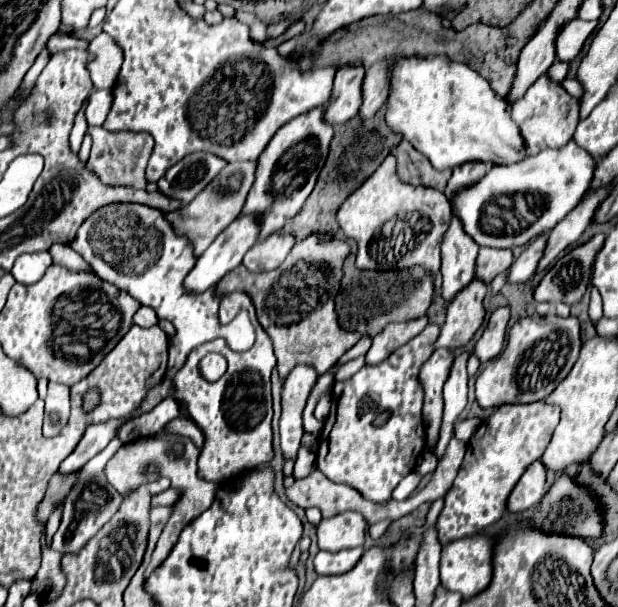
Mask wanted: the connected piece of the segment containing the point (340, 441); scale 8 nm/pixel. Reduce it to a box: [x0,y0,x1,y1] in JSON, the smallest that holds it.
[316,324,440,504]

